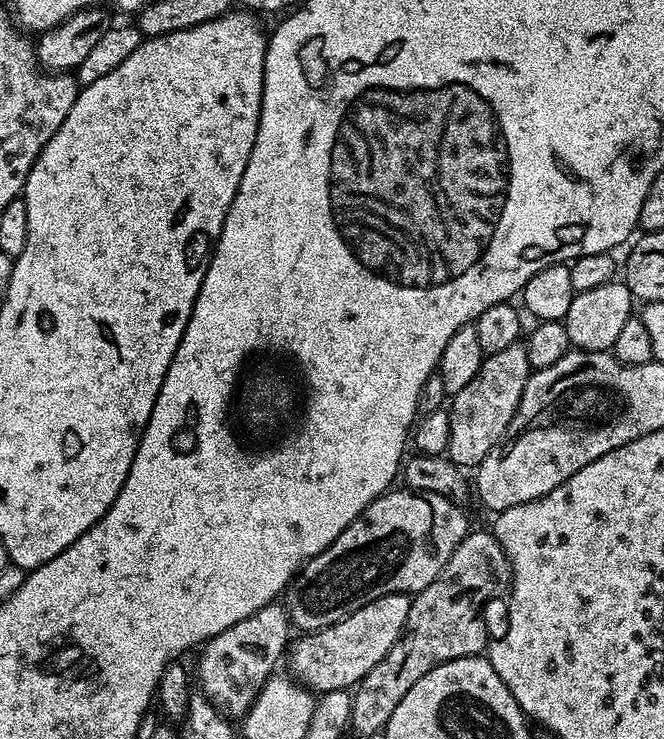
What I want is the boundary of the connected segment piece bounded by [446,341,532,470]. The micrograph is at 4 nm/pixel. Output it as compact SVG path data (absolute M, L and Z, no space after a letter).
M521 341L511 343L498 354L485 357L474 380L451 397L448 406L450 442L446 453L449 460L466 470L479 467L509 428L531 373L527 345Z

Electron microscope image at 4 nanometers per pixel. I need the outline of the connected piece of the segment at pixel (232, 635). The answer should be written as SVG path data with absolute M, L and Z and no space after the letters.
M273 602L201 647L198 664L200 690L222 716L238 720L248 712L262 686L275 673L279 660L281 663L290 642L290 630L292 623L287 609L281 603Z

